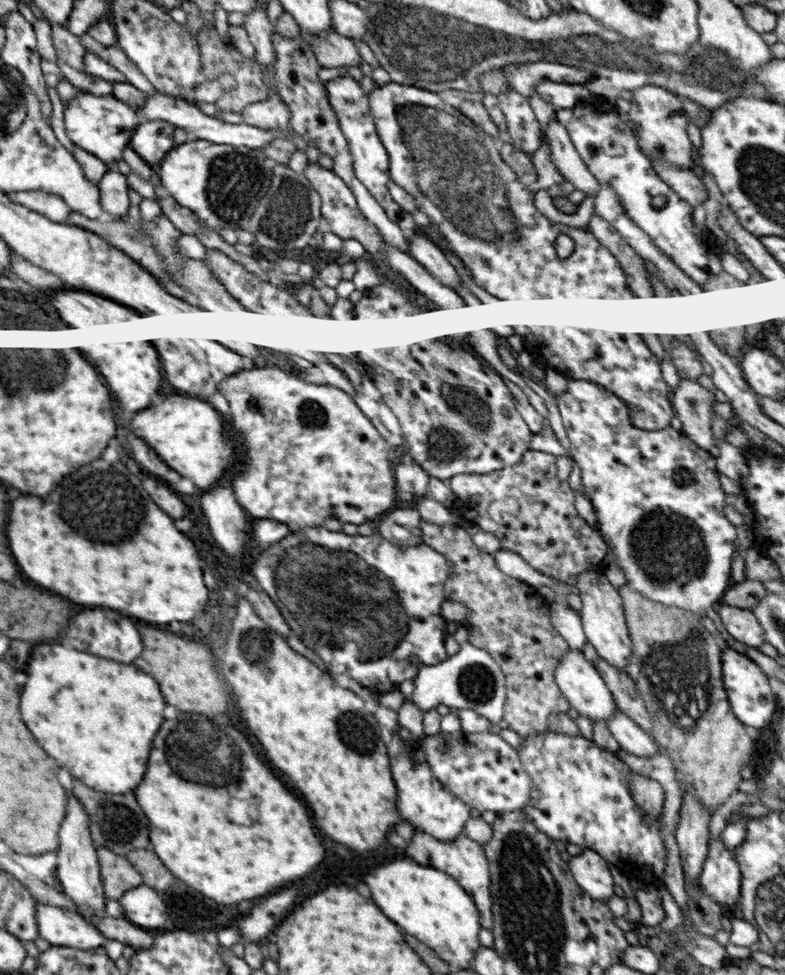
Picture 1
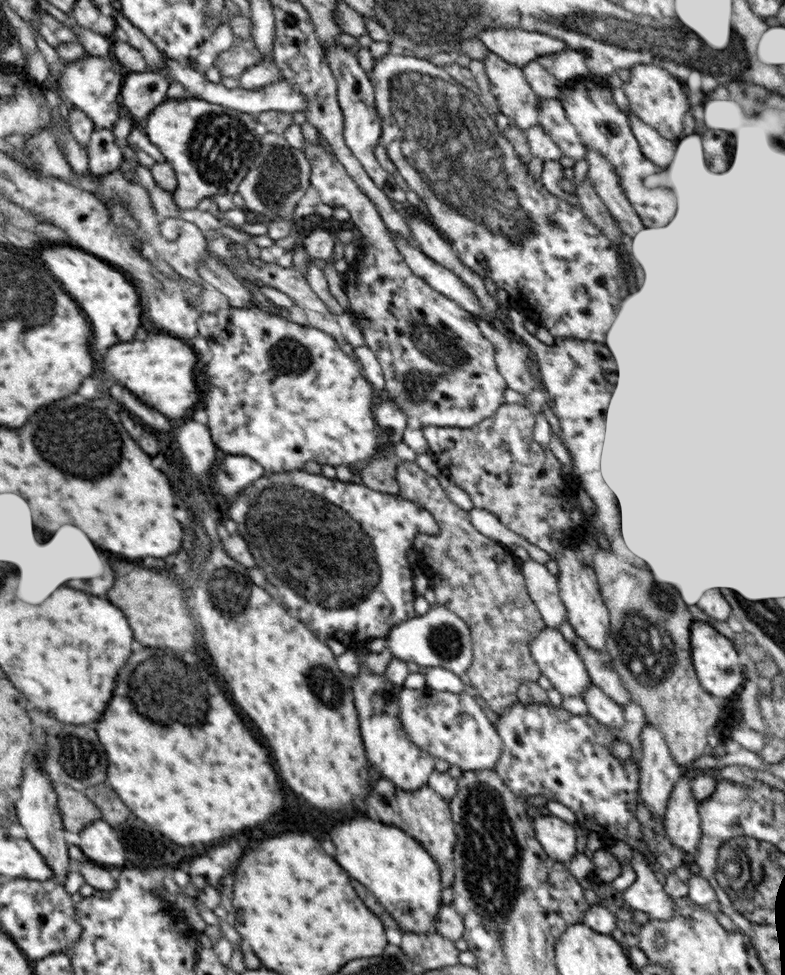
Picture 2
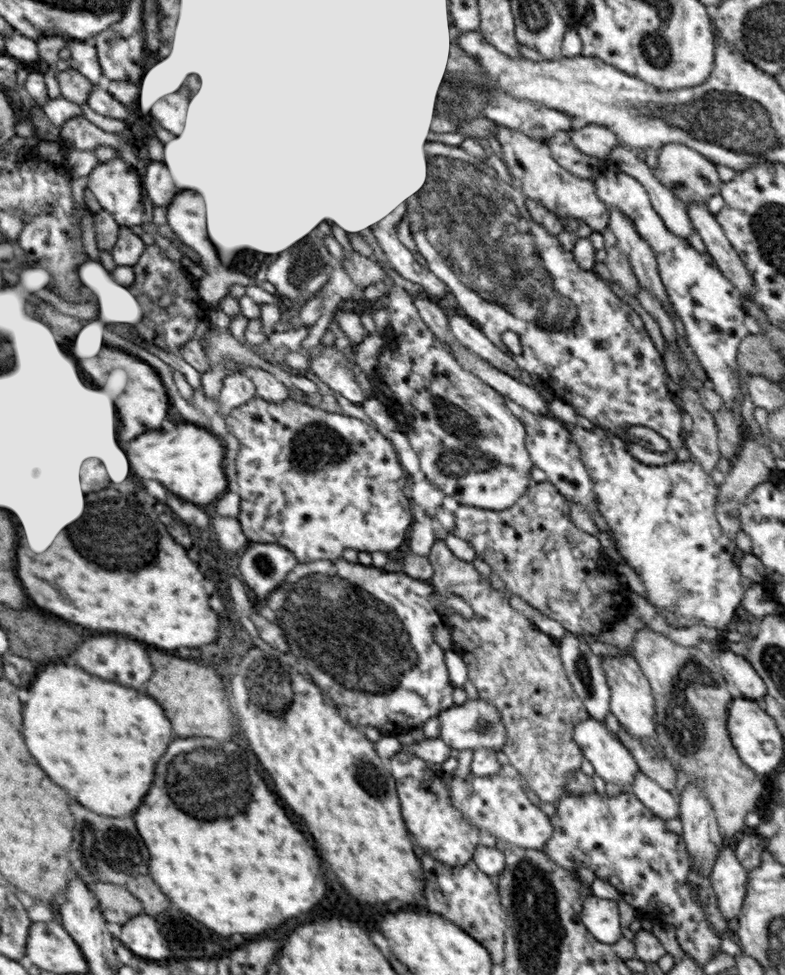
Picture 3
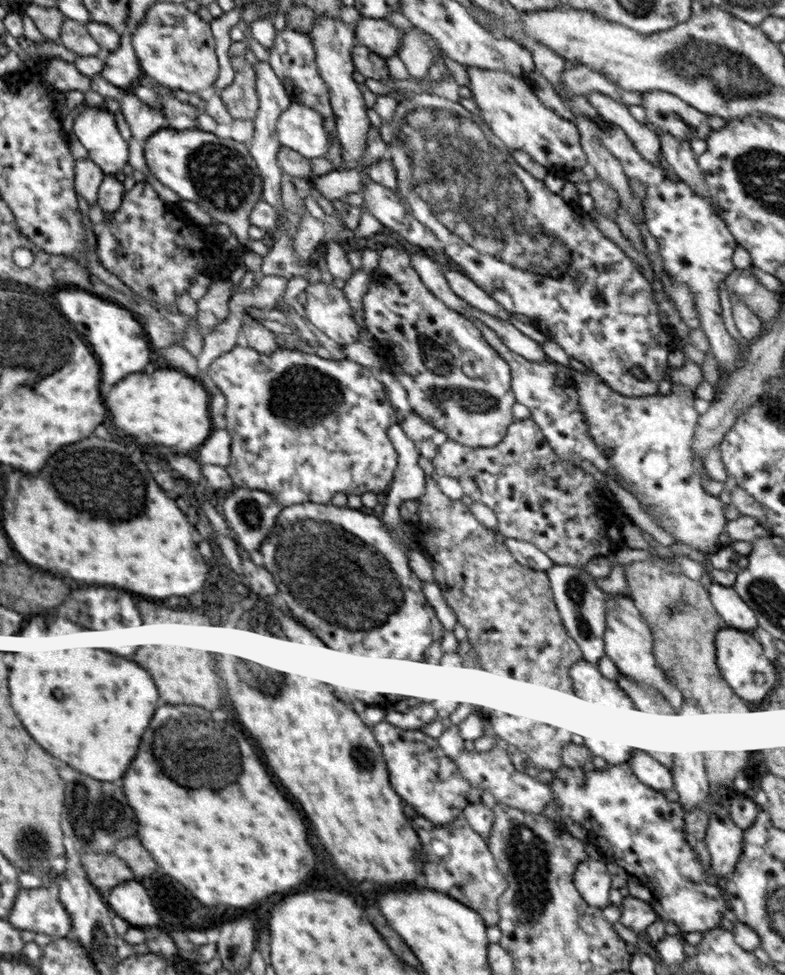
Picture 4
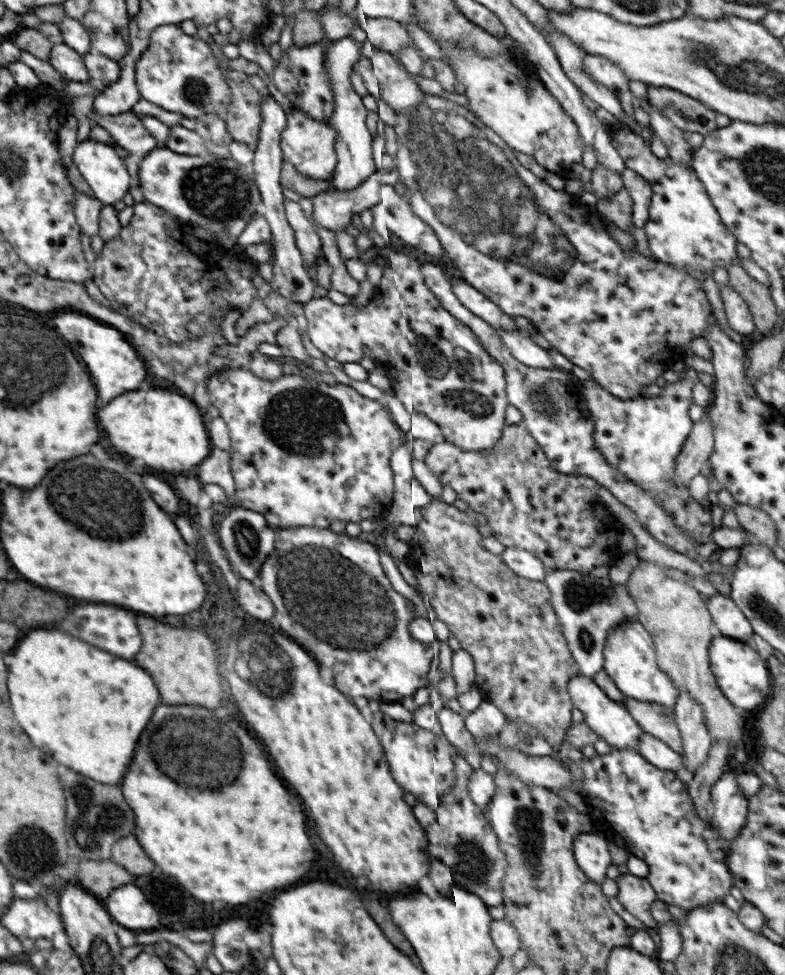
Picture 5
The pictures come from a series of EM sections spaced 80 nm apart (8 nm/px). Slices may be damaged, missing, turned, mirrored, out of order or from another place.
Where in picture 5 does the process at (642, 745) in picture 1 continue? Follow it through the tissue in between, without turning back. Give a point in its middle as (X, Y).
(657, 752)

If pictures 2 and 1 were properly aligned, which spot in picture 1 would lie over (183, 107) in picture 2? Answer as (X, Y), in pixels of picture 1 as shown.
(190, 147)

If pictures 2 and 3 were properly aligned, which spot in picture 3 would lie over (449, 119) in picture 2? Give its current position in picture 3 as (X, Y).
(475, 203)

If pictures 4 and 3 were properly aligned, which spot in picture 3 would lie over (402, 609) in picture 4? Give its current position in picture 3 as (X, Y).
(411, 670)

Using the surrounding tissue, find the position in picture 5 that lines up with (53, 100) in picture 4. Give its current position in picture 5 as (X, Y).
(52, 130)

